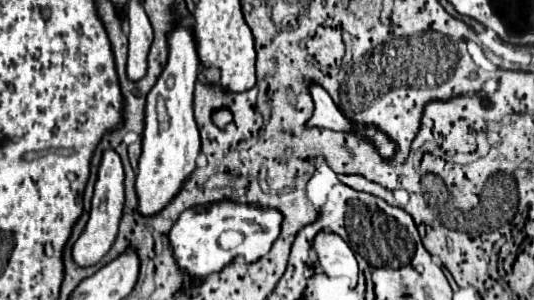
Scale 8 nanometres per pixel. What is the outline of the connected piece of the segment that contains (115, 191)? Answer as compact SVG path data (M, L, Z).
M107 151L103 155L101 165L99 165L99 177L95 183L95 195L93 195L93 203L91 203L91 219L87 221L85 231L81 233L77 243L73 245L73 259L75 259L75 263L79 263L79 267L95 265L109 251L109 247L115 241L117 227L119 227L119 221L123 215L123 203L125 203L123 165L121 165L121 159L115 151Z

